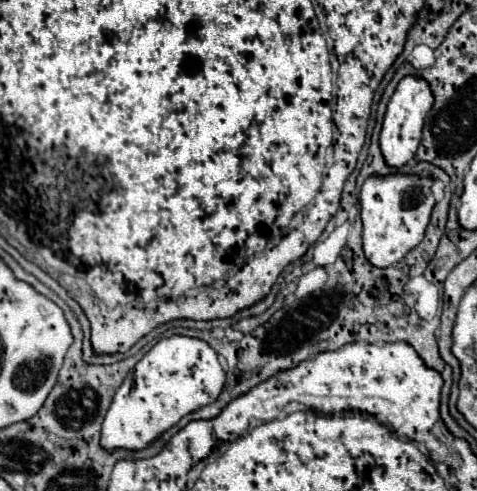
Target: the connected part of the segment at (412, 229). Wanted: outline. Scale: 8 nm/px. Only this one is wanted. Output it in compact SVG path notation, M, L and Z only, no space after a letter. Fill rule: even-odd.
M371 175L361 189L361 221L363 221L363 251L375 267L391 267L401 261L413 247L417 247L425 235L425 229L435 207L431 193L435 179L429 175Z

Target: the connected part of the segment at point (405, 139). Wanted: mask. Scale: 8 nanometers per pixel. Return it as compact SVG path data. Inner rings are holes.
M407 75L399 81L393 97L389 99L383 129L381 129L381 139L379 139L383 157L391 167L401 167L415 155L419 141L421 141L423 119L431 107L433 107L433 95L431 95L431 87L425 79Z

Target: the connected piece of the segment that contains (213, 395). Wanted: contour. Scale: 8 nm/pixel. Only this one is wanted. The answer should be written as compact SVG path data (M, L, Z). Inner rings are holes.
M171 335L161 339L117 389L103 421L101 445L105 449L143 449L181 417L213 403L225 385L225 371L213 347L197 337Z

